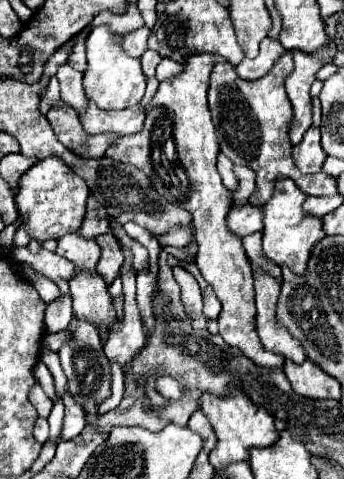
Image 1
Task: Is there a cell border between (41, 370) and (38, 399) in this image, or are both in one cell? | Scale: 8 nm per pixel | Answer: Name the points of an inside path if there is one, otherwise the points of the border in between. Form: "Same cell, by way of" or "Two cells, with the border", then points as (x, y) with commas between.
Two cells, with the border (38, 383), (43, 387), (45, 394), (47, 394), (47, 396), (52, 401), (54, 401)

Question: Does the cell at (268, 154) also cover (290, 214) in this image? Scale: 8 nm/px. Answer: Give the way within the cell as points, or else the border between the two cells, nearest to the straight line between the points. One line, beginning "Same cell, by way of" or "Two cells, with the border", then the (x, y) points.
Two cells, with the border (263, 207), (273, 197), (277, 180), (280, 177), (294, 180), (296, 183)

